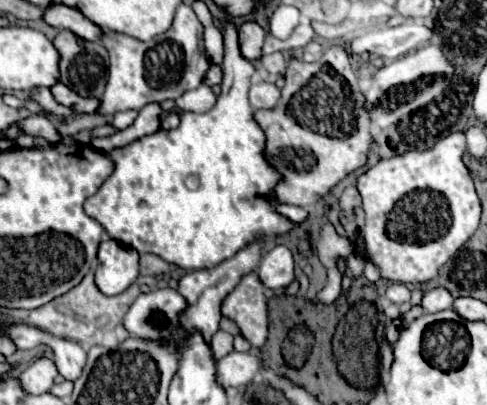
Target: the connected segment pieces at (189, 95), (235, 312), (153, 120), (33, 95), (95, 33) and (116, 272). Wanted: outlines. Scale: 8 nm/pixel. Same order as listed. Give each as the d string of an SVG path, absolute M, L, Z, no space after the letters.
M200 85L192 91L186 91L178 101L176 105L182 109L182 111L194 111L194 113L204 113L204 111L210 111L214 105L216 105L216 95L214 91L208 87L208 85Z
M256 273L244 275L240 285L224 299L222 315L230 317L254 347L262 347L268 337L268 311L264 287Z
M148 103L146 107L140 109L136 121L126 127L124 131L116 131L116 135L112 137L104 137L104 139L92 139L92 147L98 151L112 151L116 147L124 147L140 137L152 135L160 129L160 115L162 115L162 107L158 103Z
M36 87L36 89L32 89L32 91L30 91L30 101L36 101L42 109L52 111L52 113L56 113L56 115L68 115L68 113L72 113L70 109L60 107L60 105L52 99L50 89L46 89L46 87Z
M48 7L44 11L44 21L56 29L68 29L84 41L100 41L104 35L96 23L88 21L74 7Z
M108 239L98 249L100 267L96 269L96 287L104 295L120 295L138 277L136 249Z

